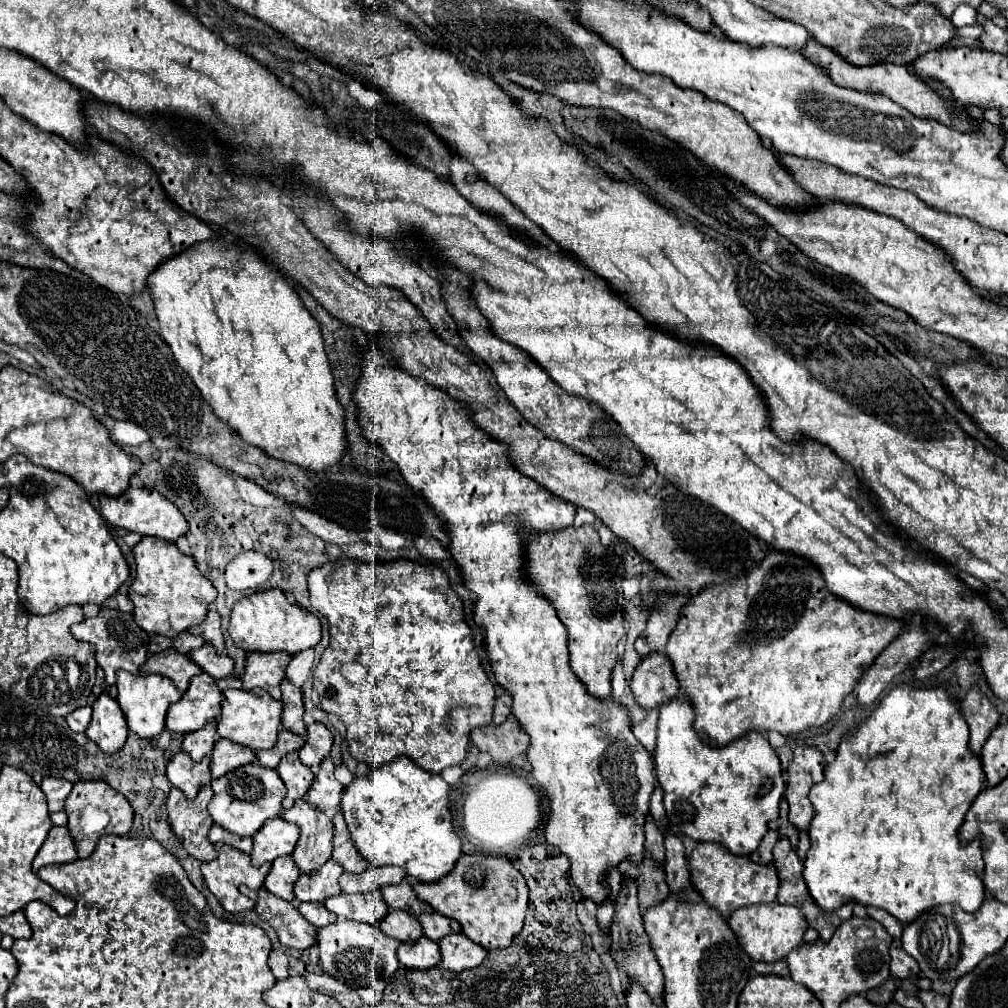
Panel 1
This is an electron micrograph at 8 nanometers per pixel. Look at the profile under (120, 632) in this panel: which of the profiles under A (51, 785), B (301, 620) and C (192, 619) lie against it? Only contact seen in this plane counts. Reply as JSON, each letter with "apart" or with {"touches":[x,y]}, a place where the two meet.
{"A":"apart","B":"apart","C":{"touches":[138,624]}}

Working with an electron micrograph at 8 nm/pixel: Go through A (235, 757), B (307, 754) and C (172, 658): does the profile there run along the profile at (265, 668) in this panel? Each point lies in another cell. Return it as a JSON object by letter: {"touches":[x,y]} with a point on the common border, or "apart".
{"A":"apart","B":"apart","C":"apart"}

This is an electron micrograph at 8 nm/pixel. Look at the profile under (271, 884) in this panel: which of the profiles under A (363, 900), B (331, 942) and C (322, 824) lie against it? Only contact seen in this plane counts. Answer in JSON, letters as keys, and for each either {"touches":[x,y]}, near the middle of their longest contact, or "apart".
{"A":"apart","B":"apart","C":{"touches":[296,864]}}

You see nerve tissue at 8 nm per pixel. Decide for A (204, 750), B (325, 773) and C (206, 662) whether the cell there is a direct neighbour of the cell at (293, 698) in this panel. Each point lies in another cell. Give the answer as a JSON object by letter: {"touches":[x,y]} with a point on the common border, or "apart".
{"A":"apart","B":"apart","C":"apart"}

